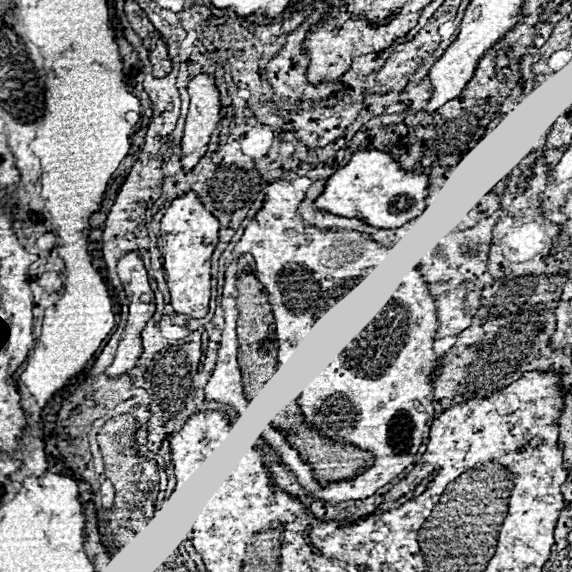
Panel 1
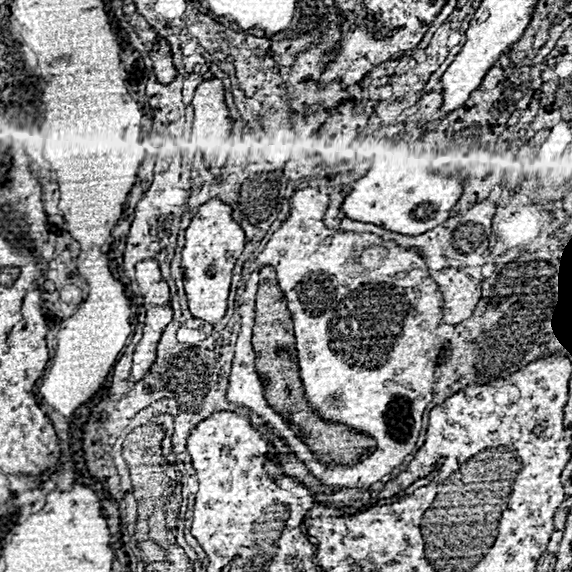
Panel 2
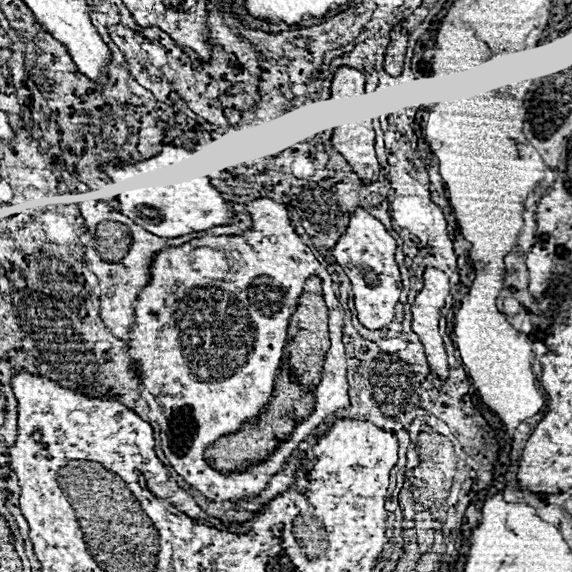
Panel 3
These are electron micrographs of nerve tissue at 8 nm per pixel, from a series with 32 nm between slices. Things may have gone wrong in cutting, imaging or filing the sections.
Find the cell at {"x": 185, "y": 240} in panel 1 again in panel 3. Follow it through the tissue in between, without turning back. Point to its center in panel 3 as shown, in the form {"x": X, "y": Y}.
{"x": 366, "y": 251}

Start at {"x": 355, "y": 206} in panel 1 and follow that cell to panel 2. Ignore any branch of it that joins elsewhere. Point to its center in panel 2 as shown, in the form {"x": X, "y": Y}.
{"x": 399, "y": 195}

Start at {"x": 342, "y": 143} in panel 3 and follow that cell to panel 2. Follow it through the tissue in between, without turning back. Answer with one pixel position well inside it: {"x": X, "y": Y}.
{"x": 211, "y": 119}

